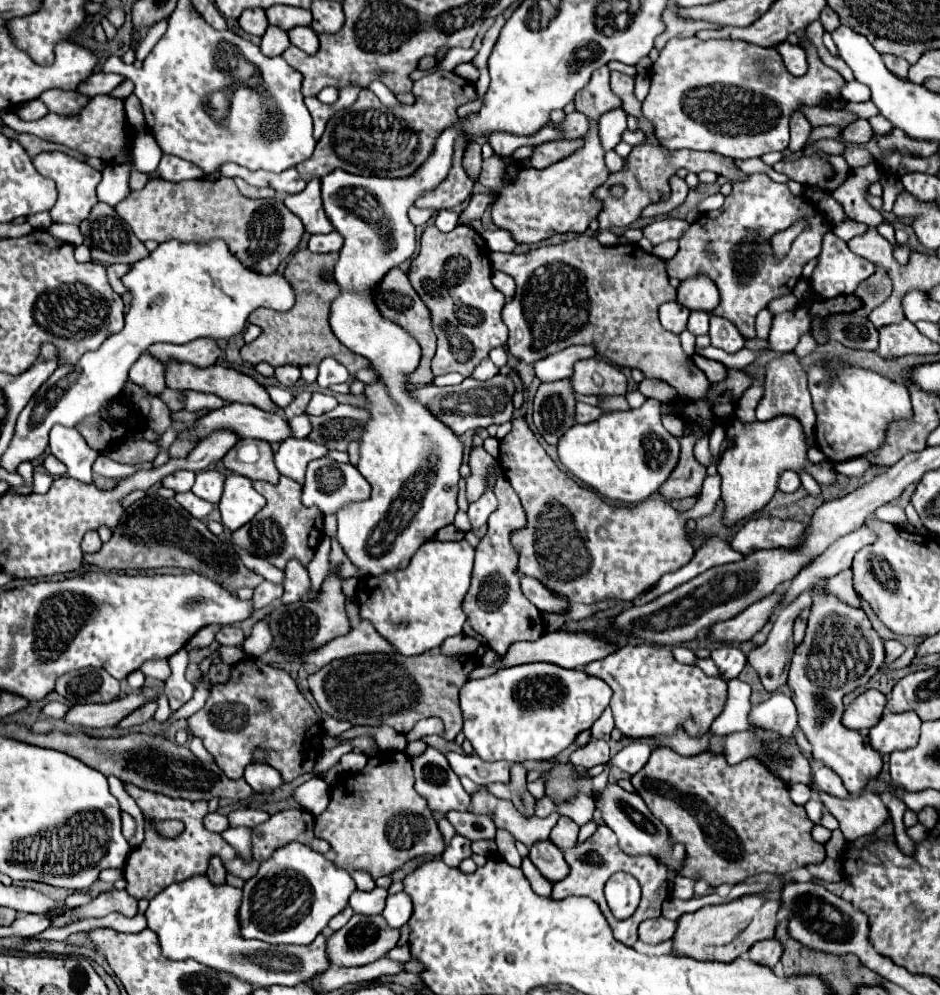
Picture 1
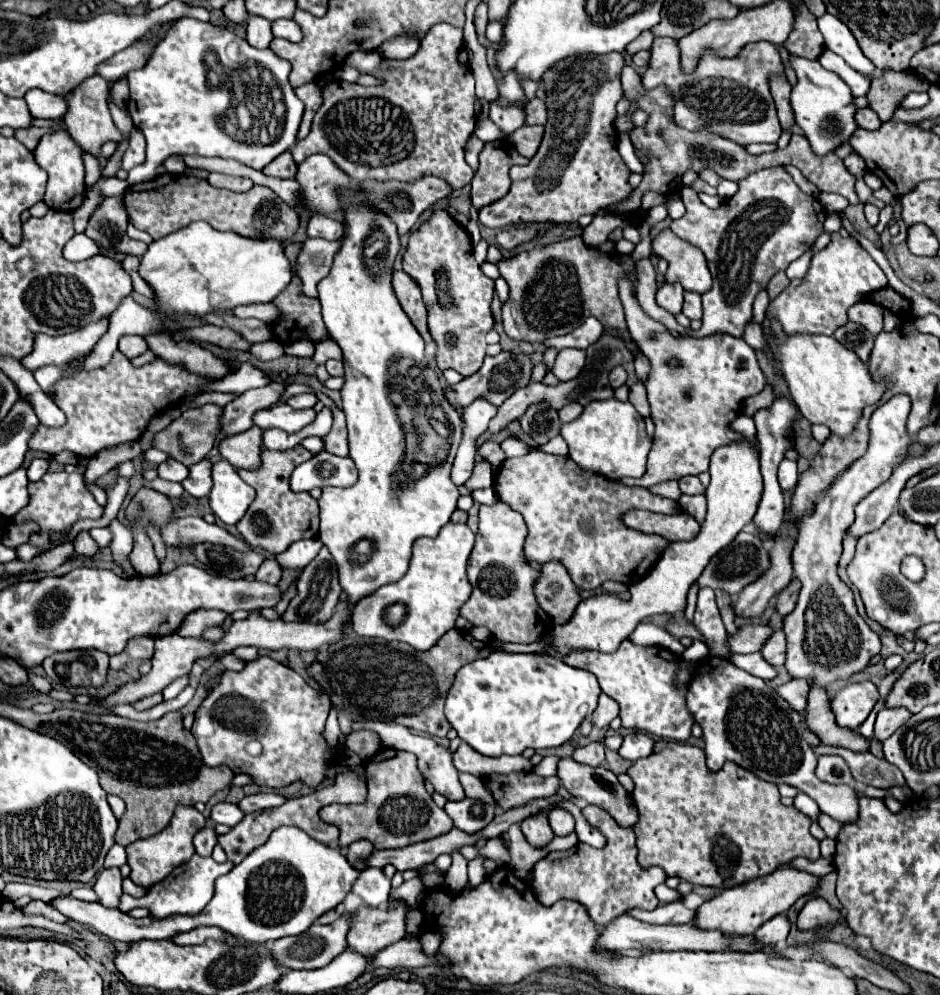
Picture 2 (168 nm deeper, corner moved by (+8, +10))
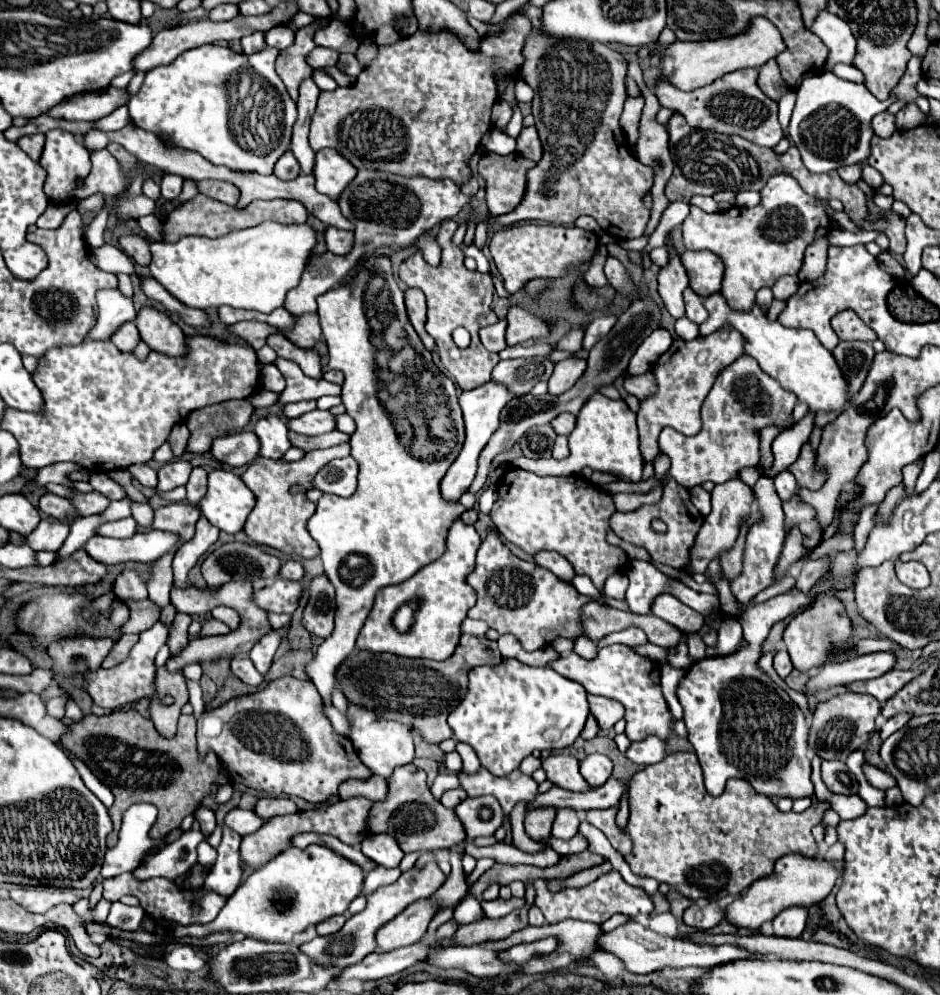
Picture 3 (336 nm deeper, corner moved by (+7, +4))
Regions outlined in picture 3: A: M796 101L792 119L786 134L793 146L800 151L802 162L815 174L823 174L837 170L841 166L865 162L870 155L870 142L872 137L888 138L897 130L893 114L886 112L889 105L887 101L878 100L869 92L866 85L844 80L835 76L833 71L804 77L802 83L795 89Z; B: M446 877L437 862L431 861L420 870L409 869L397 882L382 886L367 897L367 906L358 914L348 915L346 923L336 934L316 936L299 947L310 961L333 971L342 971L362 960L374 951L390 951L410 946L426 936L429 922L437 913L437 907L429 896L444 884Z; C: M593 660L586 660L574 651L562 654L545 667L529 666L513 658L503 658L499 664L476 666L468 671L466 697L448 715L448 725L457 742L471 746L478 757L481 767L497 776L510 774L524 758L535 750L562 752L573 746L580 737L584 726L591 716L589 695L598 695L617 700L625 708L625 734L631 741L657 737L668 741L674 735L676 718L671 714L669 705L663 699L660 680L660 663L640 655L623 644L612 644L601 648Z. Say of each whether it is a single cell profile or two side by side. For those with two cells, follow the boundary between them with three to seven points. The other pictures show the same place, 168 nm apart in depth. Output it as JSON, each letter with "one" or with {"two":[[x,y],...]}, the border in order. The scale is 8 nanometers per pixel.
{"A":{"two":[[885,111],[881,111],[870,121],[871,130],[874,134]]},"B":{"two":[[428,899],[421,898],[409,903],[380,925],[374,932],[374,941],[378,949]]},"C":{"two":[[548,665],[565,677],[577,681],[589,694]]}}

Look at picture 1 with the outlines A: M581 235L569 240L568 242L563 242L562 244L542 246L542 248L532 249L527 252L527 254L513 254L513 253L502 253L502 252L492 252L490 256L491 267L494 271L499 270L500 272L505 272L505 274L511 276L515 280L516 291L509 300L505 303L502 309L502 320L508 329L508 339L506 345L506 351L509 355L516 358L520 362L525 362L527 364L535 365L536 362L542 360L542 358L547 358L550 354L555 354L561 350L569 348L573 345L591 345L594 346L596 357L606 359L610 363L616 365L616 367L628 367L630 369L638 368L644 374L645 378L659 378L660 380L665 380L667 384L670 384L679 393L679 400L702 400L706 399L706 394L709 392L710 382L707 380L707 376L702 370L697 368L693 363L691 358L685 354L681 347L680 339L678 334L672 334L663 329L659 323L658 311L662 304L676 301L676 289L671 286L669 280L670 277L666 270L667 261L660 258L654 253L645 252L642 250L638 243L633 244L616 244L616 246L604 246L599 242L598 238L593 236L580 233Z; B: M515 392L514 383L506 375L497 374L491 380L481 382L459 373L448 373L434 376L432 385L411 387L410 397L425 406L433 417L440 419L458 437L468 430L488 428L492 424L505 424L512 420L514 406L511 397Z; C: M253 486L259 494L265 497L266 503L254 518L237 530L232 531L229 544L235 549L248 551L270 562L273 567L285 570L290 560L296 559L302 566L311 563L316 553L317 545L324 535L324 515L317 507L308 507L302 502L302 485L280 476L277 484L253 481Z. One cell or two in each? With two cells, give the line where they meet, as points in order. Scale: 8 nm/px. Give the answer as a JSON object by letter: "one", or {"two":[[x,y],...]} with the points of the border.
{"A":"one","B":{"two":[[464,377],[456,384],[432,385]]},"C":"one"}

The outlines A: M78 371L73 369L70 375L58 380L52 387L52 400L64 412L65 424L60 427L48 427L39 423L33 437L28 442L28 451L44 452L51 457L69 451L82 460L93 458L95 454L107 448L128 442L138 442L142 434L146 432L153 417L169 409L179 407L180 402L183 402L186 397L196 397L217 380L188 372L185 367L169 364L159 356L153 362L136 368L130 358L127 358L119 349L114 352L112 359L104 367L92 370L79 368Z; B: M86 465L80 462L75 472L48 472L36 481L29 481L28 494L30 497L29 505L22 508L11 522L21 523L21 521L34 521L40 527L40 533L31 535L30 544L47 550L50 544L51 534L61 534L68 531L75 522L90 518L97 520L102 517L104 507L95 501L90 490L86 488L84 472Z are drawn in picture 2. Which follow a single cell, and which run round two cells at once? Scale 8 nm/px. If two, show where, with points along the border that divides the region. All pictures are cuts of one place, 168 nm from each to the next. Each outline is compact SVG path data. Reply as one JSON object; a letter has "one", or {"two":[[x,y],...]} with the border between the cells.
{"A":"one","B":"one"}

